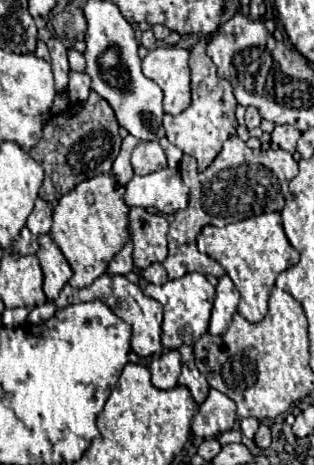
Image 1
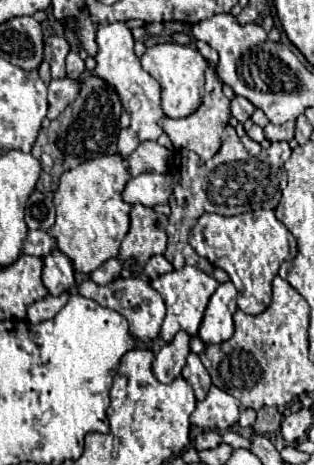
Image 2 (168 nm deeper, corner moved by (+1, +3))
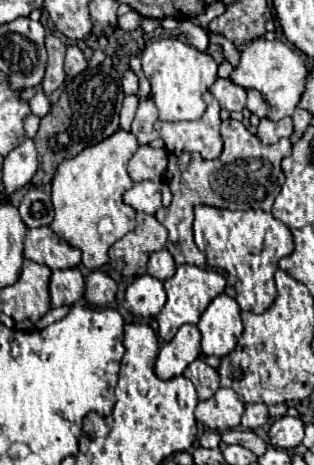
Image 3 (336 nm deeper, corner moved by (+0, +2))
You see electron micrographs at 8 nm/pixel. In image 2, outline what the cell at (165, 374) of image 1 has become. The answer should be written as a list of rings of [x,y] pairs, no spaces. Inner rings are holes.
[[[178,333],[174,341],[164,345],[154,357],[152,371],[160,383],[172,383],[176,377],[180,377],[180,371],[186,365],[186,357],[190,353],[188,343],[190,337],[186,337],[186,333]]]

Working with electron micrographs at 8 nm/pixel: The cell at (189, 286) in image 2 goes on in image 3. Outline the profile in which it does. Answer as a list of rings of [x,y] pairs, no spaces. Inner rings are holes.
[[[185,264],[185,266],[179,266],[175,276],[165,282],[165,290],[167,290],[167,302],[157,316],[157,334],[162,340],[169,342],[183,324],[199,322],[199,318],[205,312],[205,308],[209,306],[209,302],[225,290],[225,278],[221,274],[217,274],[215,270],[205,270],[199,266]]]

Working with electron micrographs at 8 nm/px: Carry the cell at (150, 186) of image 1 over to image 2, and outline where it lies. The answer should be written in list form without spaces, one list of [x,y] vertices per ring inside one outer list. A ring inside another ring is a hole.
[[[142,173],[138,177],[130,177],[122,197],[126,203],[134,205],[146,205],[146,207],[156,207],[156,205],[166,205],[172,191],[174,191],[176,179],[170,173]]]

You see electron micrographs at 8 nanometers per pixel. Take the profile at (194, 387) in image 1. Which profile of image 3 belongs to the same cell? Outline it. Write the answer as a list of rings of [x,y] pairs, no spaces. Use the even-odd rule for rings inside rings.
[[[197,358],[193,364],[189,364],[183,376],[195,384],[199,400],[207,400],[219,390],[219,374],[215,368],[205,364],[203,358]]]

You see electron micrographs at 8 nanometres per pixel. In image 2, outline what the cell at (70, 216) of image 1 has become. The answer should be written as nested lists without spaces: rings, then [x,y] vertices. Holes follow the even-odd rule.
[[[122,155],[98,157],[84,161],[78,169],[70,169],[60,177],[60,185],[54,193],[56,223],[48,229],[56,239],[58,249],[74,263],[76,273],[92,273],[110,257],[116,257],[120,243],[130,229],[130,205],[122,201],[122,189],[130,179],[126,159]]]

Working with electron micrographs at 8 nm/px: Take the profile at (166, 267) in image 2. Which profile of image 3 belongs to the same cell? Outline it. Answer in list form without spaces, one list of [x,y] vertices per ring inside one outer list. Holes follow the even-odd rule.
[[[167,248],[159,250],[159,252],[153,252],[149,256],[149,266],[147,266],[147,274],[151,274],[153,278],[157,280],[169,280],[173,274],[175,274],[177,266],[175,266],[175,260],[171,256],[171,252]]]

